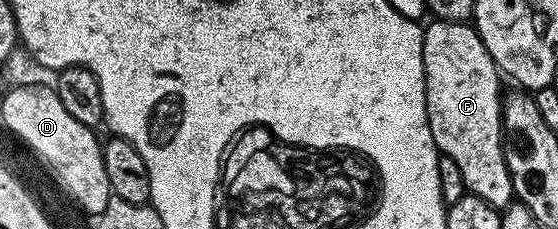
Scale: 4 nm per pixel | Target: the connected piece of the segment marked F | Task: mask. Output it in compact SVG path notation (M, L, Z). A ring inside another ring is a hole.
M432 20L423 30L423 62L425 63L425 95L429 127L435 147L442 156L453 159L465 179L467 193L485 199L494 209L507 208L513 200L511 176L503 158L503 99L499 93L501 74L495 60L489 55L479 33L462 21Z

